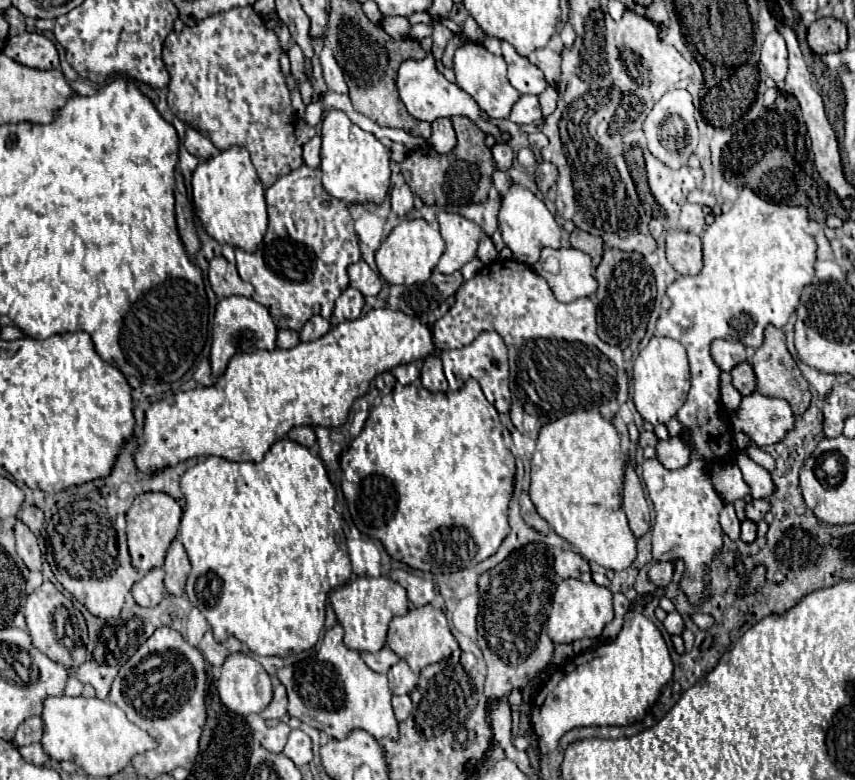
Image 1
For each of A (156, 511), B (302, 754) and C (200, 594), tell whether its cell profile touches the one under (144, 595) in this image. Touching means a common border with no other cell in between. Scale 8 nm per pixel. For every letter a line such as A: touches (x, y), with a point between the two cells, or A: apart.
A: touches (150, 570)
B: apart
C: apart

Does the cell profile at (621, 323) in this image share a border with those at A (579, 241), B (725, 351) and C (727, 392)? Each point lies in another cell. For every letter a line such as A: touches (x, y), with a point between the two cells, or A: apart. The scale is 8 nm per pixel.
A: touches (601, 257)
B: apart
C: apart

